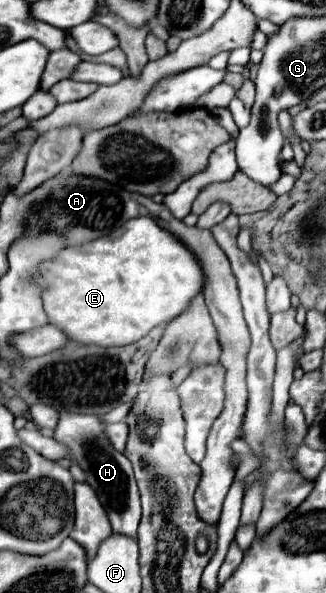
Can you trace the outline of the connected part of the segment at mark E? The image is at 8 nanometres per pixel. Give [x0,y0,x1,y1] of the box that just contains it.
[35,216,203,346]

